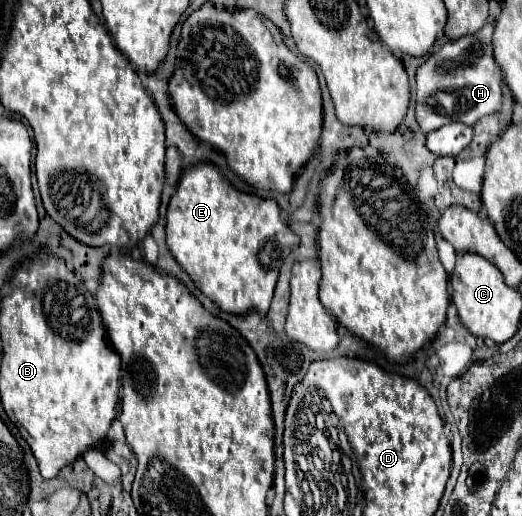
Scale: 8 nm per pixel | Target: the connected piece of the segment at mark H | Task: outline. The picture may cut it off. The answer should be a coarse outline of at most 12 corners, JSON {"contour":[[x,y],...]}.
{"contour":[[494,19],[442,45],[416,73],[430,133],[502,109]]}

